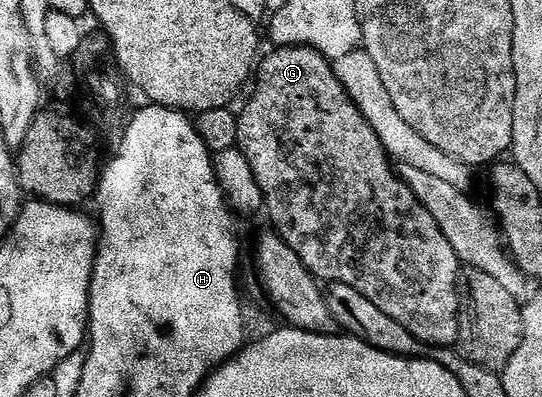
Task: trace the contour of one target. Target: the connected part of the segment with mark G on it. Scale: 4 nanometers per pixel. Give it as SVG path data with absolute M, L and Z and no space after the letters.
M275 47L273 51L274 53L266 61L264 61L265 59L261 61L256 72L258 85L255 86L254 93L251 94L250 101L246 104L246 109L238 116L237 143L237 147L242 149L244 158L248 158L248 164L252 166L256 180L260 182L265 211L267 213L270 211L270 220L274 223L271 224L273 231L282 236L284 242L288 242L288 246L292 246L292 250L296 250L296 254L300 254L300 262L304 262L307 270L319 281L330 284L347 284L360 290L360 294L364 294L364 298L376 302L376 306L380 306L380 310L384 310L384 314L388 314L388 318L396 318L396 322L400 322L400 326L407 328L420 343L436 348L451 347L455 343L453 340L458 336L458 327L462 324L462 304L464 308L463 297L462 300L458 297L460 261L456 250L452 250L448 238L444 238L440 226L436 226L436 218L432 218L432 214L428 214L428 210L424 210L424 206L418 201L416 194L412 194L410 187L398 175L395 165L392 163L392 157L380 142L376 130L372 130L372 126L366 121L364 114L360 114L360 110L344 90L340 78L334 73L333 63L324 54L311 48Z

